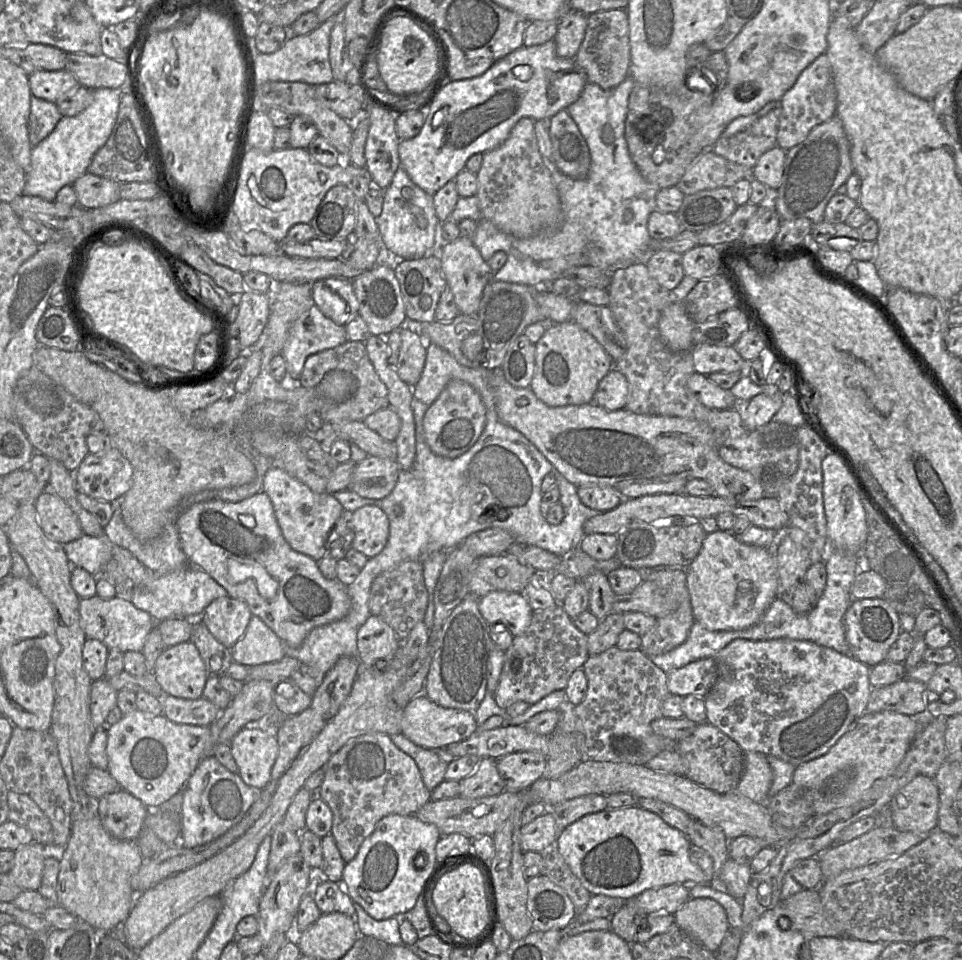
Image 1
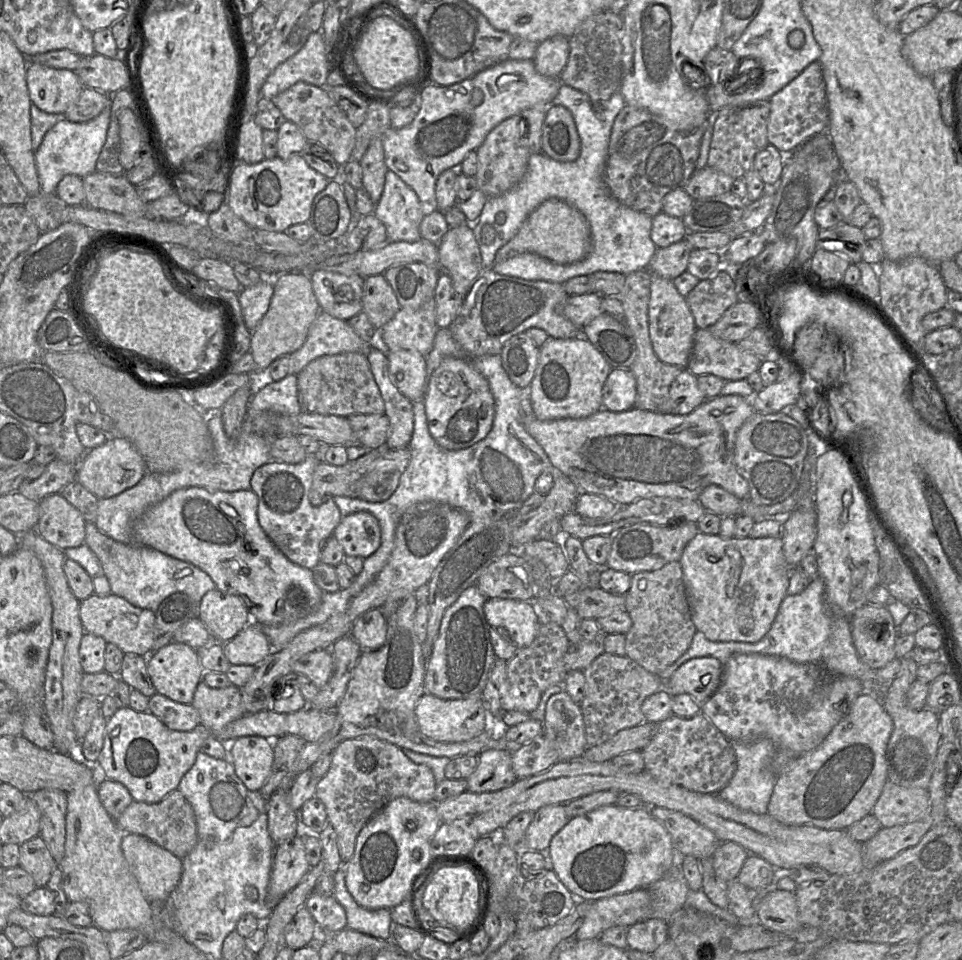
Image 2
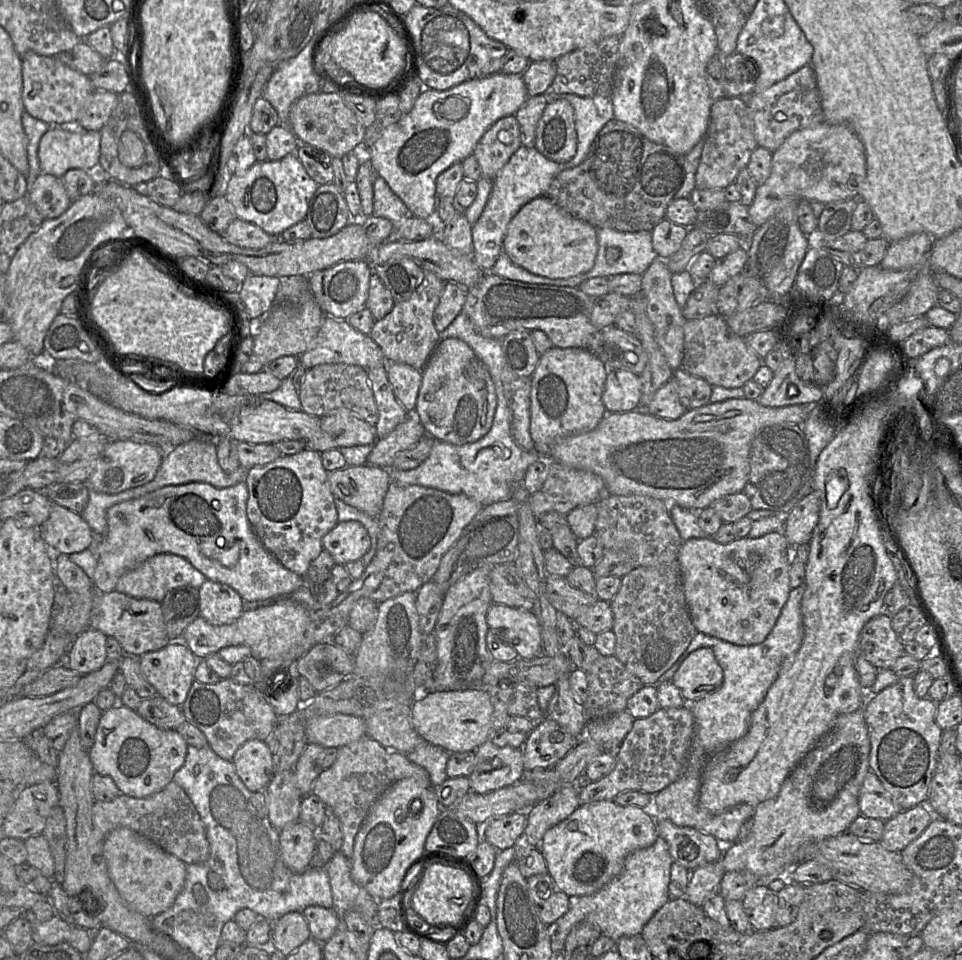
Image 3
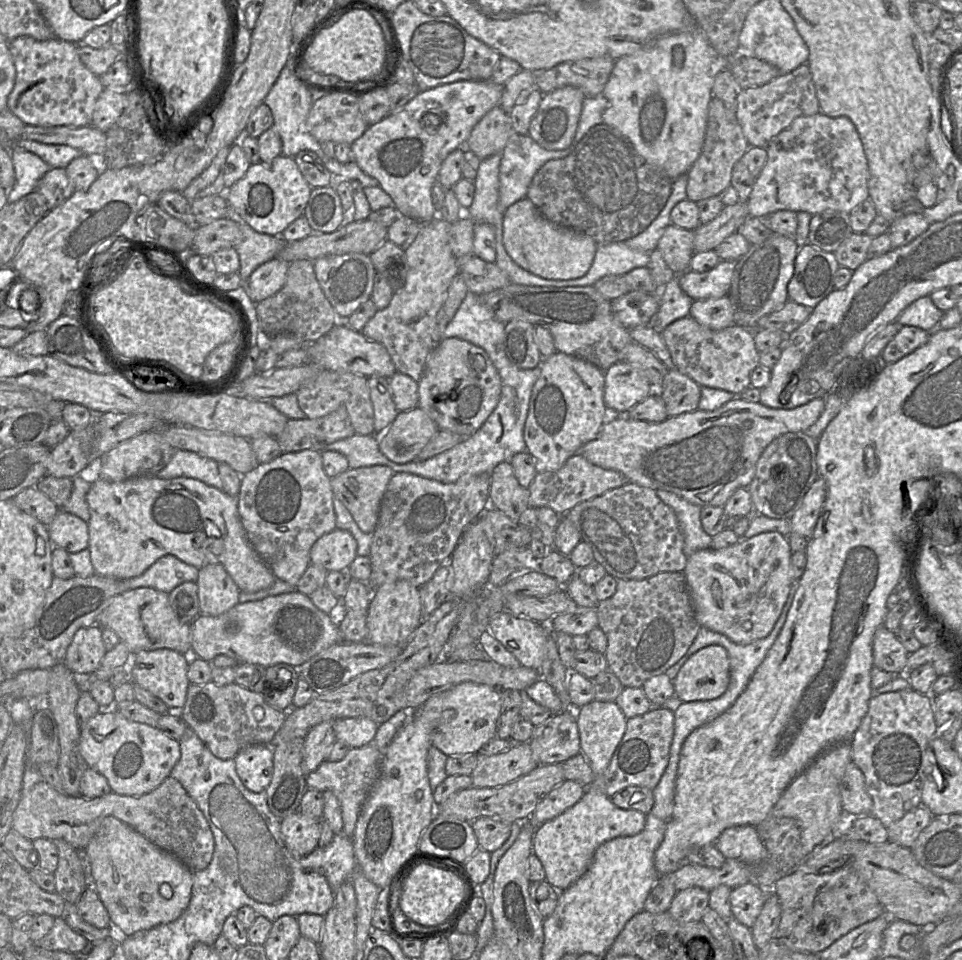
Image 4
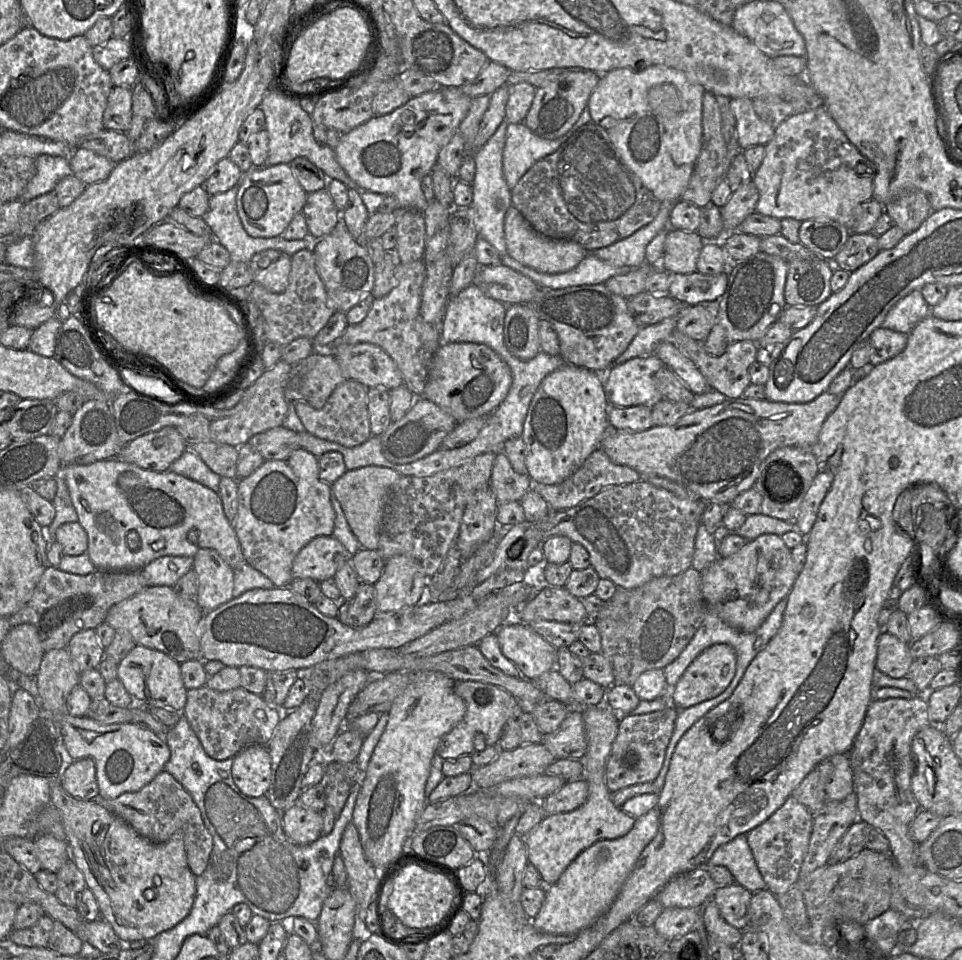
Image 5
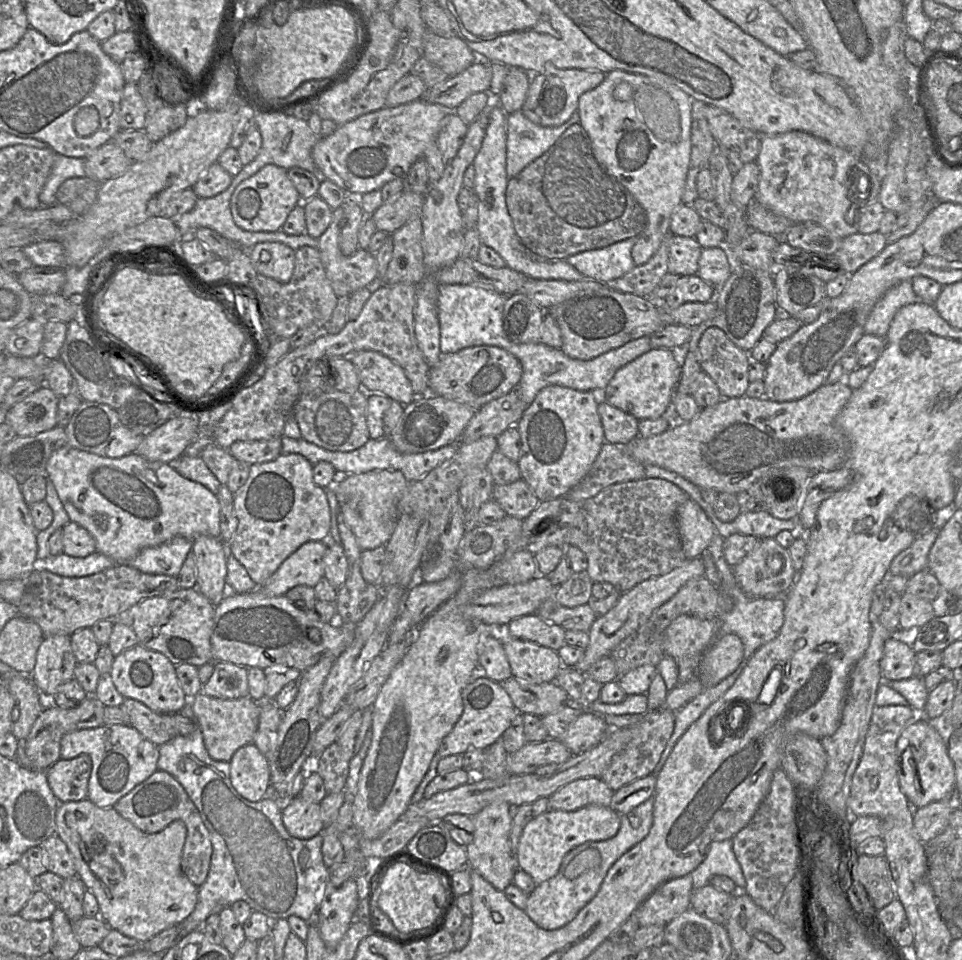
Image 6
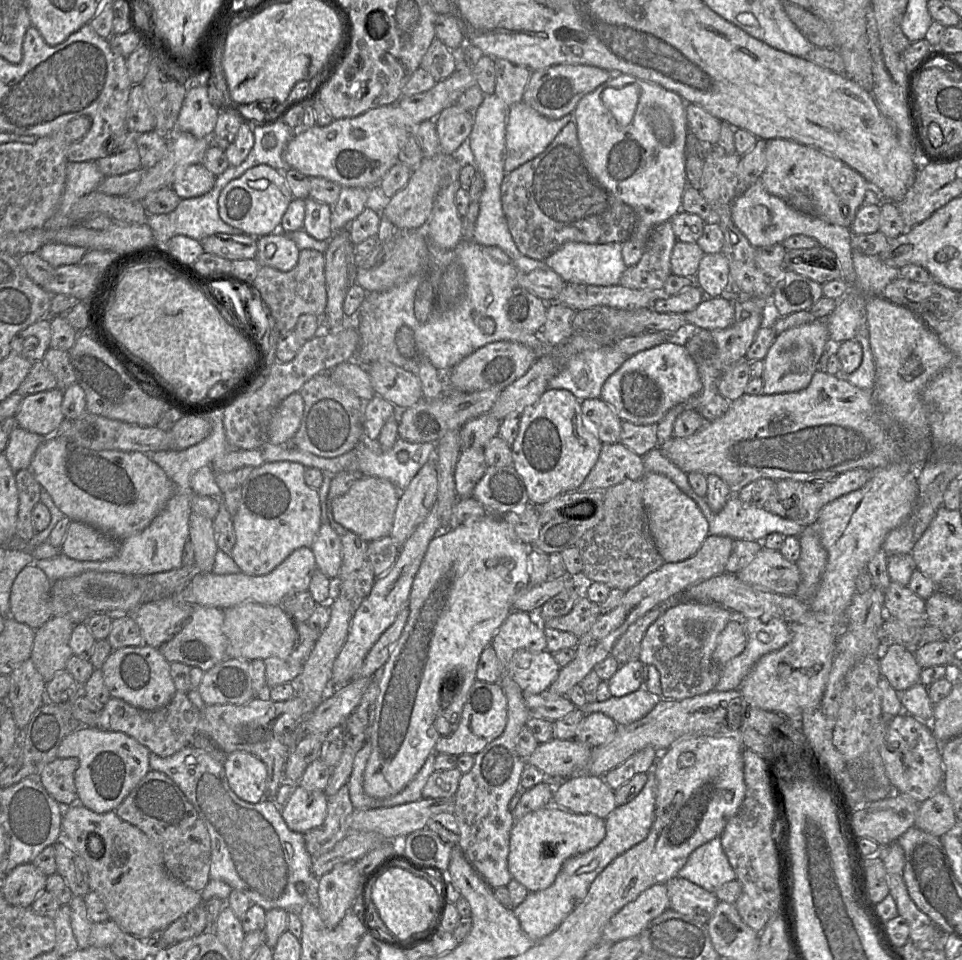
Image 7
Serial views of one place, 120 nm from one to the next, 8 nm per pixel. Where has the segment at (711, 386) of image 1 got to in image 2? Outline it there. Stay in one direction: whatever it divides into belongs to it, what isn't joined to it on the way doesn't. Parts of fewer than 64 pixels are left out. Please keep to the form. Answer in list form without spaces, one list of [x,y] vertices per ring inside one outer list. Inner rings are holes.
[[[684,369],[670,386],[671,413],[686,415],[702,405],[707,399],[699,389],[697,376]]]

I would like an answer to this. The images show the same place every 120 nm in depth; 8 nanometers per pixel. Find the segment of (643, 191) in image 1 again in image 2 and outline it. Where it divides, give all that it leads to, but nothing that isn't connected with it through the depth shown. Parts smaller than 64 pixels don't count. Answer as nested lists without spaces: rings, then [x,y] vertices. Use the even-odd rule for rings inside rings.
[[[562,84],[552,104],[564,106],[571,112],[580,138],[579,157],[572,162],[560,162],[543,152],[531,153],[522,179],[512,189],[494,197],[487,197],[476,189],[468,200],[456,203],[468,223],[473,224],[483,269],[525,280],[554,283],[565,283],[573,277],[597,271],[628,275],[648,269],[657,250],[650,237],[652,217],[622,205],[610,194],[604,182],[611,129],[617,114],[625,106],[622,94],[618,90],[607,100],[592,100],[587,94]],[[550,198],[569,203],[585,216],[592,235],[589,254],[571,264],[558,264],[534,253],[522,253],[495,263],[497,251],[516,235],[527,217]]]

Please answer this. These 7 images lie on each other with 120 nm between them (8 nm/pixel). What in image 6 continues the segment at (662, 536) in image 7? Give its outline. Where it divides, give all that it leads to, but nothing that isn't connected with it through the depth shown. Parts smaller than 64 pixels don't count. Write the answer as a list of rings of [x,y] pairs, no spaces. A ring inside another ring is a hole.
[[[688,498],[676,513],[683,552],[688,559],[702,556],[715,534],[715,527],[703,509]]]

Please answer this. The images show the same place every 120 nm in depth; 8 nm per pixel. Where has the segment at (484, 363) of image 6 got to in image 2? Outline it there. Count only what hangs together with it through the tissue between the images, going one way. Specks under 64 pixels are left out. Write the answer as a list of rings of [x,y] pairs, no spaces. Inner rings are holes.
[[[444,358],[428,379],[423,398],[429,432],[447,450],[461,450],[483,440],[492,429],[495,400],[488,381],[462,359]]]

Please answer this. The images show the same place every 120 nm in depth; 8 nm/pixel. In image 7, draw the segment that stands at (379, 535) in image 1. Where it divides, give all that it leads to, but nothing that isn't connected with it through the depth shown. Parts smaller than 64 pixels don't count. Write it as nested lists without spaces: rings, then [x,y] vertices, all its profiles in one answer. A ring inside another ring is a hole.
[[[301,547],[292,552],[280,565],[266,575],[250,576],[243,572],[218,575],[214,572],[201,572],[191,580],[183,591],[171,595],[178,595],[186,601],[223,610],[244,602],[255,602],[268,606],[281,605],[287,595],[308,590],[312,574],[316,568],[316,561],[311,548]]]

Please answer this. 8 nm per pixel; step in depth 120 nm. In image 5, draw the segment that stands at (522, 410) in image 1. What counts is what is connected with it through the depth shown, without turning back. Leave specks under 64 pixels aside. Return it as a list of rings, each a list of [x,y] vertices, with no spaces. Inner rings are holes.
[[[825,391],[807,403],[772,402],[765,398],[761,400],[743,397],[726,399],[710,407],[691,409],[671,425],[653,426],[640,432],[622,431],[609,426],[600,449],[614,463],[633,468],[643,478],[648,476],[668,478],[691,490],[698,499],[726,507],[739,494],[753,487],[762,462],[774,450],[785,446],[815,447],[824,421],[836,409],[841,397],[842,395]]]

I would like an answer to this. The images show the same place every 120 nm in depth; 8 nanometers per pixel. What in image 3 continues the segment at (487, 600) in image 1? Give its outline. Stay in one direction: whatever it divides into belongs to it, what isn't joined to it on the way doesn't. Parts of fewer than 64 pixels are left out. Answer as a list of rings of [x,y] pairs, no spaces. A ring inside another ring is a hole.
[[[492,603],[486,614],[489,629],[504,643],[510,645],[522,659],[533,659],[542,654],[541,626],[532,610]]]

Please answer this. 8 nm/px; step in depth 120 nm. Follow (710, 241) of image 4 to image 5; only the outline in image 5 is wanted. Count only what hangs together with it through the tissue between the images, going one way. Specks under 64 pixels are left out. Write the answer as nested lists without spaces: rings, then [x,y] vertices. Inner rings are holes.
[[[753,180],[733,190],[725,206],[721,207],[724,235],[734,232],[747,216],[756,211],[758,199],[759,193]]]

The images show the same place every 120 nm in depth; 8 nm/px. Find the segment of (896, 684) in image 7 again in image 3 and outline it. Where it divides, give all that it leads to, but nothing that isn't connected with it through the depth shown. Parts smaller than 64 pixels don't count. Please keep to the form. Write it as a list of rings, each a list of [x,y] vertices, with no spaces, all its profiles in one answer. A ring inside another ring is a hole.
[[[887,613],[871,618],[864,625],[859,638],[859,651],[878,670],[891,669],[896,659],[904,653]]]

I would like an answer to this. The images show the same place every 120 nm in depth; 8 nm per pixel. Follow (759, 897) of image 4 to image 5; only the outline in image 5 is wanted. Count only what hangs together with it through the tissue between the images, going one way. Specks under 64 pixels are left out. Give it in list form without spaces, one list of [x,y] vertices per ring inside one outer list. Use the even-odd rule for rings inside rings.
[[[734,882],[727,886],[720,886],[712,896],[722,917],[732,926],[745,931],[748,923],[748,908],[752,892]]]

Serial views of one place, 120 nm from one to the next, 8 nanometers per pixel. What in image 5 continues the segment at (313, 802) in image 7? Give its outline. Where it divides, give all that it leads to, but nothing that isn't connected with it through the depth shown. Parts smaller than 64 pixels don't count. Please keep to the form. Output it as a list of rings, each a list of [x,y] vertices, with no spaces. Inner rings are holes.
[[[296,803],[282,813],[283,828],[288,837],[299,845],[307,845],[322,835],[321,813]]]

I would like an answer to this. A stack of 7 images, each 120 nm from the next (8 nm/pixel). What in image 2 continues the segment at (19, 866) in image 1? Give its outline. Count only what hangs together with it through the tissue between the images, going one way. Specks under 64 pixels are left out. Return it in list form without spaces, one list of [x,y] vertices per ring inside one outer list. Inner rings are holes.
[[[40,835],[20,844],[19,866],[33,877],[37,887],[47,885],[55,863],[48,846]]]

